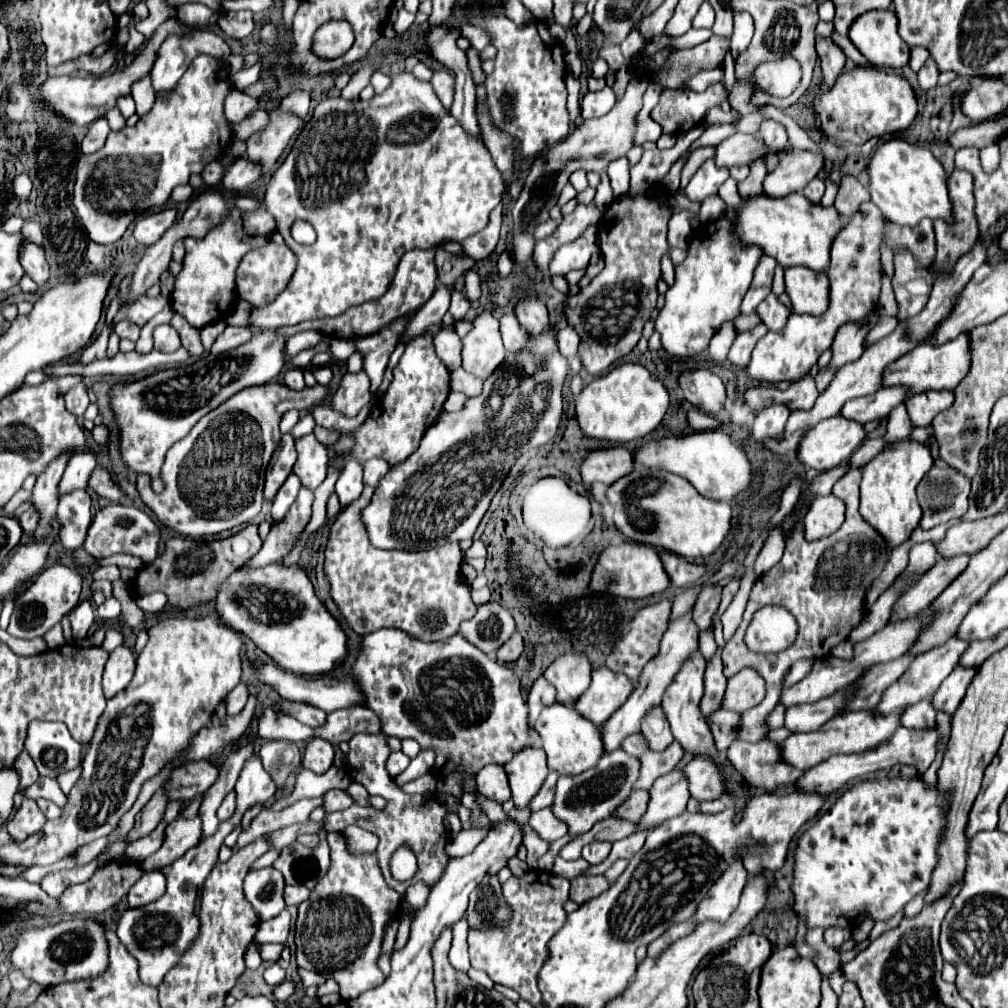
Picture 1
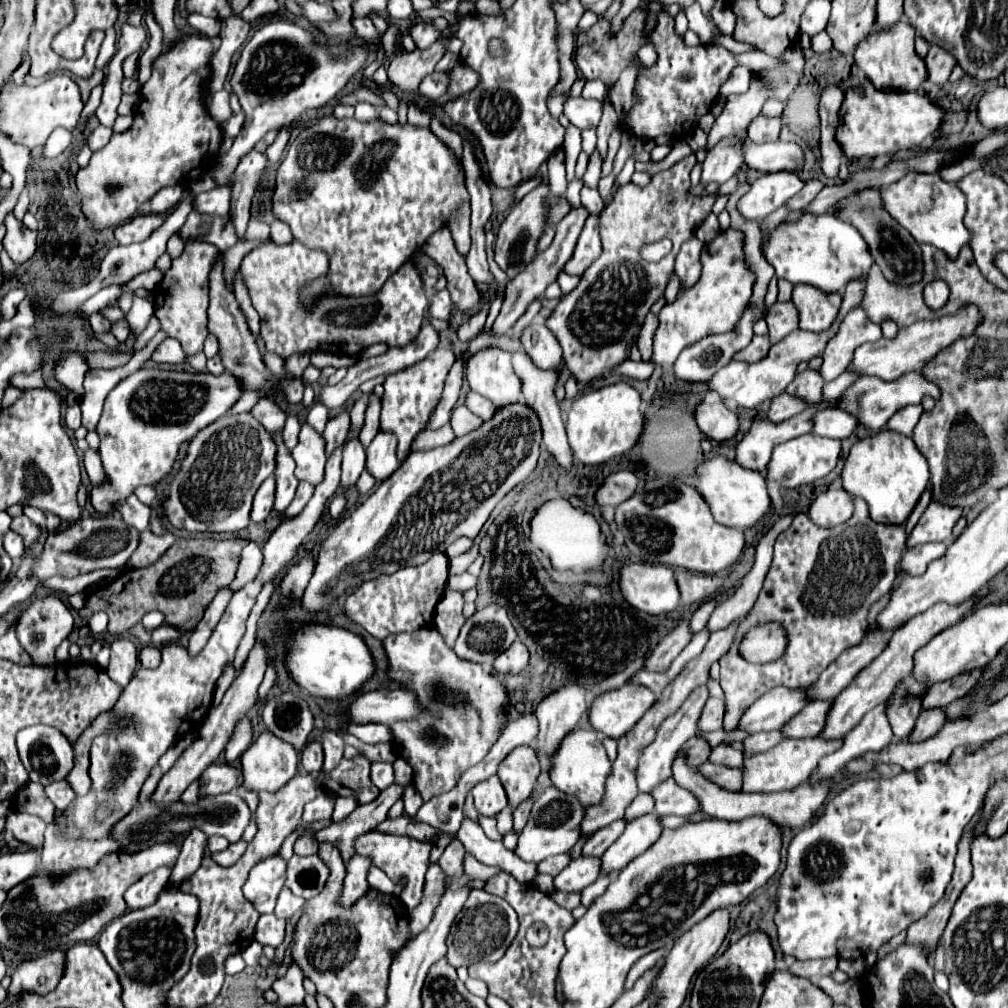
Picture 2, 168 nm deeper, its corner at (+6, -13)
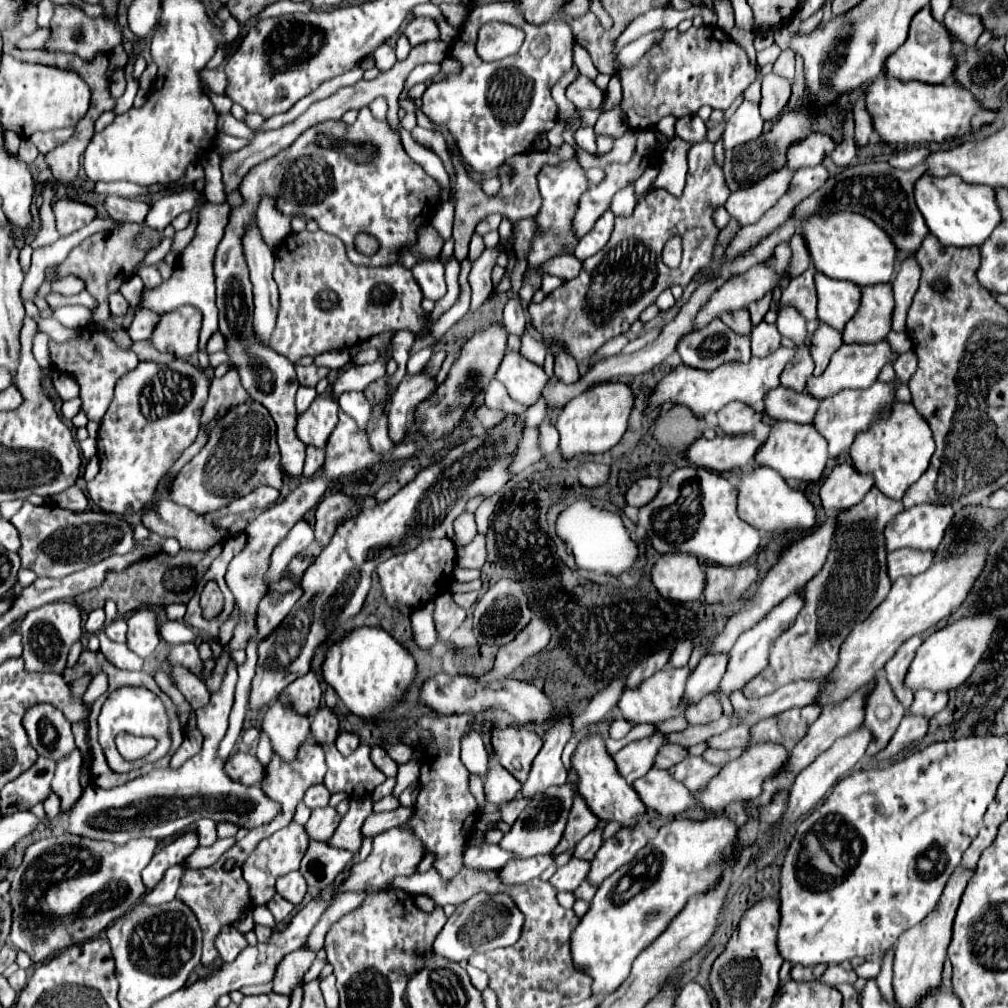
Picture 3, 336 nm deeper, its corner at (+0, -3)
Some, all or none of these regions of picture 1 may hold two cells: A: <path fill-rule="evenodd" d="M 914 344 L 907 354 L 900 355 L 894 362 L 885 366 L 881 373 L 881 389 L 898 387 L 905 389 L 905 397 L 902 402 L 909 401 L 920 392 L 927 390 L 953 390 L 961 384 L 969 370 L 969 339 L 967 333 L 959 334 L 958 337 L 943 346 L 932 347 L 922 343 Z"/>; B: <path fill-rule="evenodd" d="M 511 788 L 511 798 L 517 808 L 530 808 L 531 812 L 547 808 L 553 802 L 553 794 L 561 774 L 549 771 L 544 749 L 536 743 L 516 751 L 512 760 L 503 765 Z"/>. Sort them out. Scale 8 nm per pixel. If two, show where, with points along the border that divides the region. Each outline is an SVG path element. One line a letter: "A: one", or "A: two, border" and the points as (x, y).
A: one
B: two, border (549, 771), (538, 791), (527, 804), (527, 807)

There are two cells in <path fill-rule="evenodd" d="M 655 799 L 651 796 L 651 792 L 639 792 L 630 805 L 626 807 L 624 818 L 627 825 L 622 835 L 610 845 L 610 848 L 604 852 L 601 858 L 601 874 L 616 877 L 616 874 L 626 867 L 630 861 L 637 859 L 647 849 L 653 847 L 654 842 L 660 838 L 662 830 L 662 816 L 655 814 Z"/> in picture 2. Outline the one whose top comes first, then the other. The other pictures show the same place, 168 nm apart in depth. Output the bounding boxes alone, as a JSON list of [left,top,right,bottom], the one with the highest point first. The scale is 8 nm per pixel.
[[623,792,655,823],[601,812,662,877]]

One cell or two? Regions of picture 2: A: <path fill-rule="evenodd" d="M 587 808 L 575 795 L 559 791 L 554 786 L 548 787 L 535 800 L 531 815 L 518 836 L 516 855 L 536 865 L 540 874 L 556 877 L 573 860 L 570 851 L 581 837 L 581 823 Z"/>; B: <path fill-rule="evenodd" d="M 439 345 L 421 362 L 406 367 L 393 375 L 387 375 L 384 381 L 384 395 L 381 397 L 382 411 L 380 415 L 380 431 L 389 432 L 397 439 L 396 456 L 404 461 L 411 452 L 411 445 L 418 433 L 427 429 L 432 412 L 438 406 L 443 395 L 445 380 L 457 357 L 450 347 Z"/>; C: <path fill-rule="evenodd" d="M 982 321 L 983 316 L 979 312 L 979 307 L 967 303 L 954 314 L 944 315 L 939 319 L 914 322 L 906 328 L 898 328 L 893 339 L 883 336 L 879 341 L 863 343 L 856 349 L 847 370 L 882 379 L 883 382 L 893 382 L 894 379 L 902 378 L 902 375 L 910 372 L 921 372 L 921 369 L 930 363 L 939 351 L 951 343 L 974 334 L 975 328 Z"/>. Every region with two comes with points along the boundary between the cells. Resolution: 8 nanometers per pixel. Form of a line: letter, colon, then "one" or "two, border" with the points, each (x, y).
A: two, border (569, 851), (562, 851), (544, 858), (536, 865)
B: one
C: one

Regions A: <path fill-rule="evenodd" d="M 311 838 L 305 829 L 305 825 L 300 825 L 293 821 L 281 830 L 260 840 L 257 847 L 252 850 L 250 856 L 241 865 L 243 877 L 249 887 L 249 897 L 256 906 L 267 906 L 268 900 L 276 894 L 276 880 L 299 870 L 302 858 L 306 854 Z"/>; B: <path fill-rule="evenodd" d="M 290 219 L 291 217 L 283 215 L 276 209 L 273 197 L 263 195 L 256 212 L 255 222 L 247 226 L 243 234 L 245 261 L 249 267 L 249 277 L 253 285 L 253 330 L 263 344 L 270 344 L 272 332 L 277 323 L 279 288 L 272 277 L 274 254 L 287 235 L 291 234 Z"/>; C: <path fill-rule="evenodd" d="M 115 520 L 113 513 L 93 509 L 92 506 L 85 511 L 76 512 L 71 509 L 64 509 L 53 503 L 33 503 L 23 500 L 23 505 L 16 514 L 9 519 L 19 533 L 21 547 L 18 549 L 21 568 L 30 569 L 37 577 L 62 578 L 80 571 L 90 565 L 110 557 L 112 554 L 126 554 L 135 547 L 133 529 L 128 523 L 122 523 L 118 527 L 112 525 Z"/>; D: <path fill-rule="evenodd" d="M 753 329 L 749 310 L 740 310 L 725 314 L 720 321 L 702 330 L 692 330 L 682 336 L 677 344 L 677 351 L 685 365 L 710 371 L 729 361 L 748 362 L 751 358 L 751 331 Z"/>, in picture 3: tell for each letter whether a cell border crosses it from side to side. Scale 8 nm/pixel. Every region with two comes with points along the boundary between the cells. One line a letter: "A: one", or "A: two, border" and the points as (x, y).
A: one
B: two, border (256, 221), (262, 239), (273, 254)
C: one
D: two, border (720, 321), (734, 332), (749, 336)

